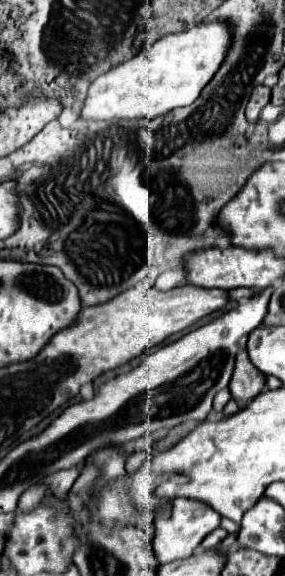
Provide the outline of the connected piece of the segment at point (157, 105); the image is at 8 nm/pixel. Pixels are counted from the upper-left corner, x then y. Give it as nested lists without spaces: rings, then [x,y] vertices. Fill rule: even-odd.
[[[222,21],[202,23],[182,33],[170,33],[142,49],[130,61],[120,63],[118,67],[100,75],[88,89],[88,97],[82,107],[82,119],[154,119],[176,107],[190,105],[218,71],[228,47],[230,29]]]

